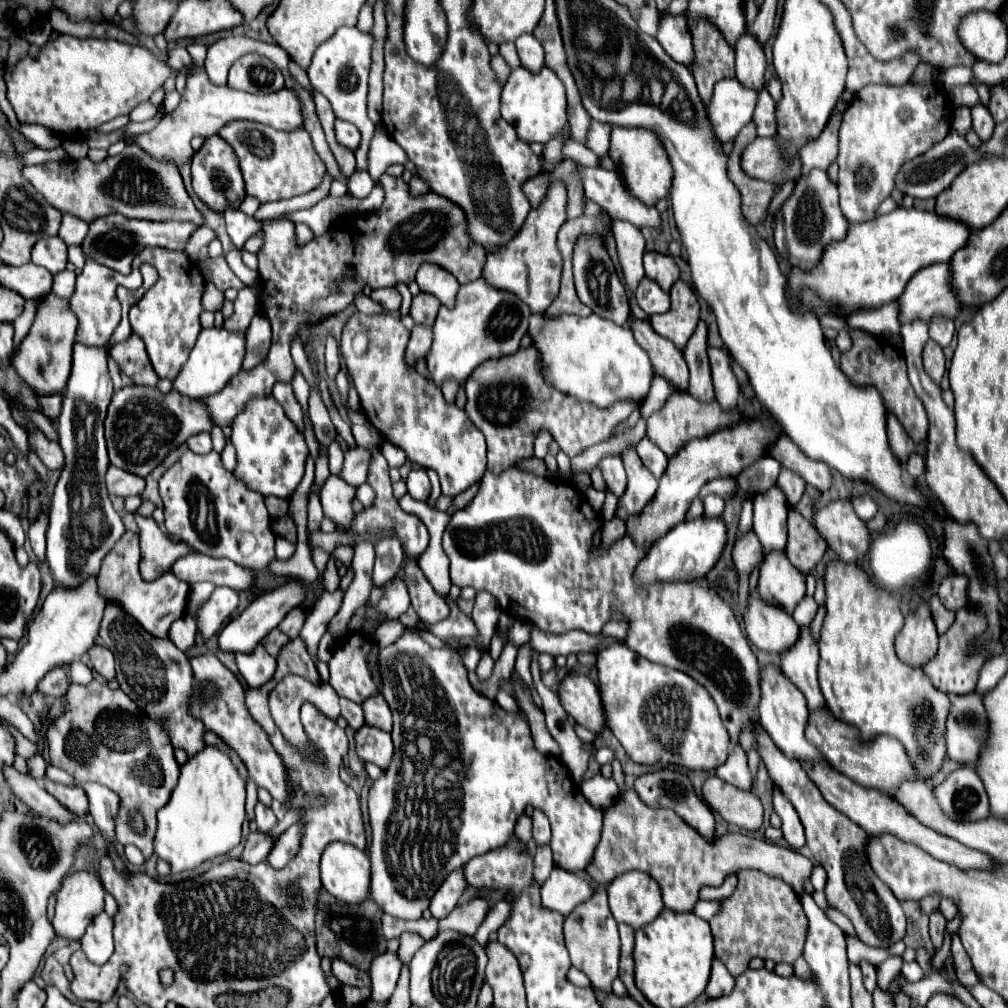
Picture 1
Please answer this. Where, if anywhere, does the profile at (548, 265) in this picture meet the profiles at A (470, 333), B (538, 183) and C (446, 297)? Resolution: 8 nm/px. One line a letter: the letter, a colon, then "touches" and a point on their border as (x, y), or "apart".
A: touches (508, 291)
B: touches (544, 194)
C: apart

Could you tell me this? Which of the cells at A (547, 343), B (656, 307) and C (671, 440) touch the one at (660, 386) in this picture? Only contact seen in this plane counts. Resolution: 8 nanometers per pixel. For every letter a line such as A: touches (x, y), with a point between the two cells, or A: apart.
A: touches (648, 388)
B: apart
C: touches (661, 407)

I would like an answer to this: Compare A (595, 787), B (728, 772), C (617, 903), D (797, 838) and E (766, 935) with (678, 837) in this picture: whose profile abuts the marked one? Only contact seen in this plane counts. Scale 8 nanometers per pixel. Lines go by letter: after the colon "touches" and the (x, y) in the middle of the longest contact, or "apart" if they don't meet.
A: touches (613, 803)
B: apart
C: touches (645, 874)
D: touches (791, 848)
E: touches (785, 882)

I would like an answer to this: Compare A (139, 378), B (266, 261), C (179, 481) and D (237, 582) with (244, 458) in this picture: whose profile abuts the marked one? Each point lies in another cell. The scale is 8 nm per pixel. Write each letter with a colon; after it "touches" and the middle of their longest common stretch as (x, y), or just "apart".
A: apart
B: touches (247, 406)
C: touches (246, 484)
D: apart

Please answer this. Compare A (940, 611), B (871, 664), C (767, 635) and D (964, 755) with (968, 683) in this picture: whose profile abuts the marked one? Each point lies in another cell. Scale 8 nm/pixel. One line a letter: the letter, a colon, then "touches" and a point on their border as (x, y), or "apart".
A: touches (950, 626)
B: touches (932, 682)
C: apart
D: touches (960, 694)

